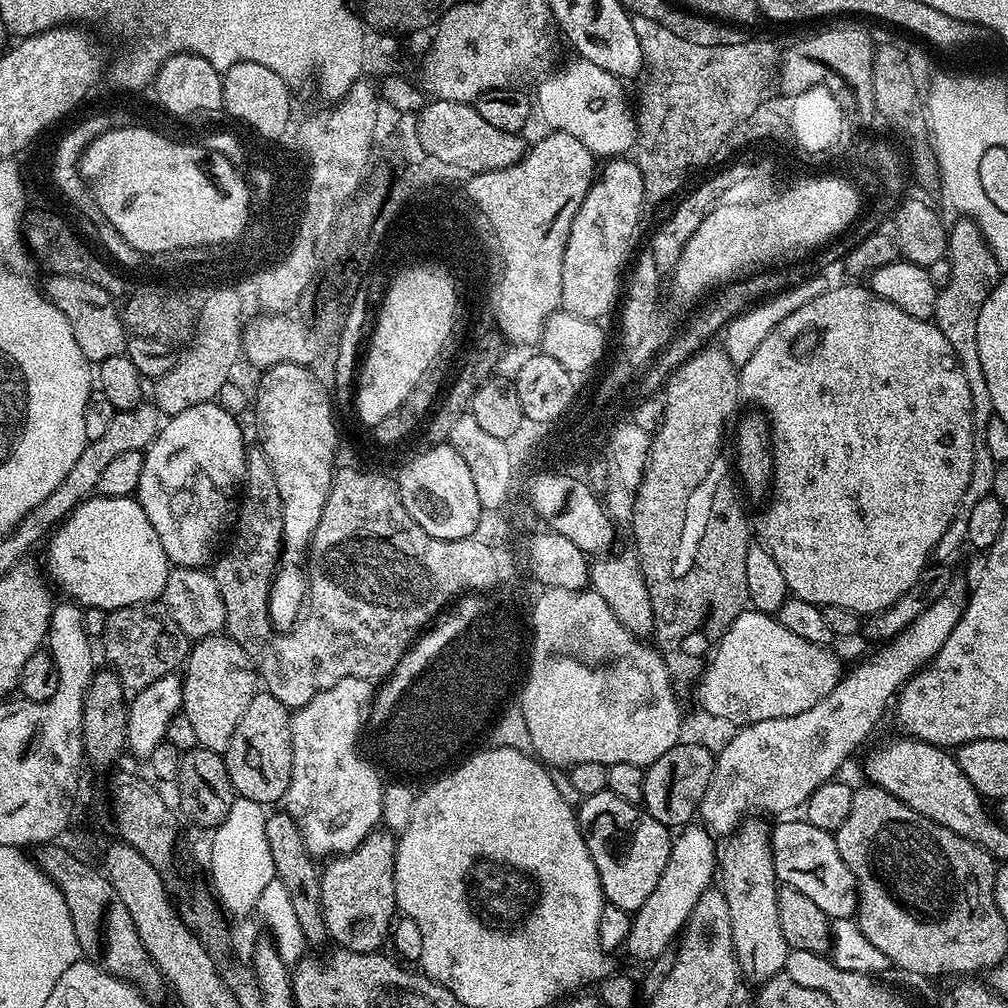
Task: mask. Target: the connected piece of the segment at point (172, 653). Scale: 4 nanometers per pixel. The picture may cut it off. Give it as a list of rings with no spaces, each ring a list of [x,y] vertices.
[[[160,602],[131,604],[109,612],[102,643],[104,656],[112,663],[111,671],[118,674],[122,690],[130,698],[142,694],[158,678],[173,675],[187,661],[190,651],[188,635]]]

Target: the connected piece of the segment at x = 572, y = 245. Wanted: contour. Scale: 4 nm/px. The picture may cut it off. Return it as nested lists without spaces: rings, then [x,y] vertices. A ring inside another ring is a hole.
[[[612,158],[603,165],[602,171],[592,182],[592,188],[586,194],[582,206],[578,206],[578,214],[574,214],[574,222],[568,231],[568,241],[564,247],[562,258],[562,308],[578,318],[603,321],[603,316],[617,307],[616,295],[622,292],[620,271],[628,260],[628,251],[632,248],[632,239],[640,228],[640,215],[646,211],[644,203],[644,187],[640,165],[632,158]]]

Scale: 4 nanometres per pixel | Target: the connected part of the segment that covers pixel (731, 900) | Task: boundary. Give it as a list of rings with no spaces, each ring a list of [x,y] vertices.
[[[745,818],[739,828],[723,841],[718,856],[718,876],[724,879],[722,891],[730,906],[732,941],[741,977],[753,986],[764,984],[784,971],[789,954],[788,943],[778,922],[778,881],[772,853],[772,828],[764,818]]]

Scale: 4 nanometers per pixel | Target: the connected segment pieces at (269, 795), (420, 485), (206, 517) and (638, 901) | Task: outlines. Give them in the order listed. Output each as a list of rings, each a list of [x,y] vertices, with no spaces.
[[[267,690],[257,691],[250,706],[246,706],[246,714],[242,714],[242,722],[238,722],[238,730],[234,730],[234,738],[230,738],[230,746],[222,755],[237,797],[250,798],[250,802],[265,806],[276,804],[279,800],[281,803],[288,795],[292,773],[290,709],[282,706],[282,702],[278,702],[278,698],[271,696]]]
[[[451,443],[436,444],[406,461],[395,481],[402,506],[410,510],[410,518],[414,518],[426,534],[443,540],[457,540],[474,534],[481,509],[478,493],[474,490],[474,477],[462,454],[458,454]]]
[[[219,402],[190,406],[190,410],[182,410],[182,414],[167,417],[156,439],[144,452],[142,482],[138,482],[136,496],[142,510],[146,510],[146,518],[150,518],[150,526],[154,526],[154,534],[158,534],[158,542],[162,542],[162,550],[166,550],[169,565],[204,568],[207,560],[211,561],[217,555],[216,547],[224,531],[227,528],[229,531],[230,521],[238,508],[248,461],[244,432],[236,420],[239,419],[227,412]]]
[[[610,791],[585,796],[578,809],[580,832],[584,835],[590,858],[598,870],[600,885],[607,903],[635,914],[650,898],[666,862],[674,839],[673,833],[643,807],[626,802]]]

